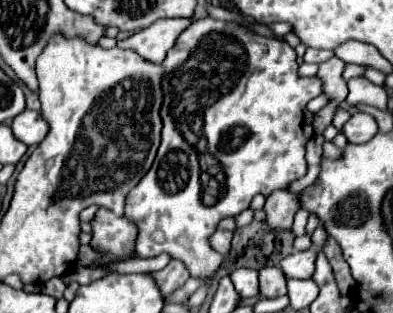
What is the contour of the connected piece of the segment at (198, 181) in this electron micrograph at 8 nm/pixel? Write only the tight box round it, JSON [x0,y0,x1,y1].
[126,17,322,281]

